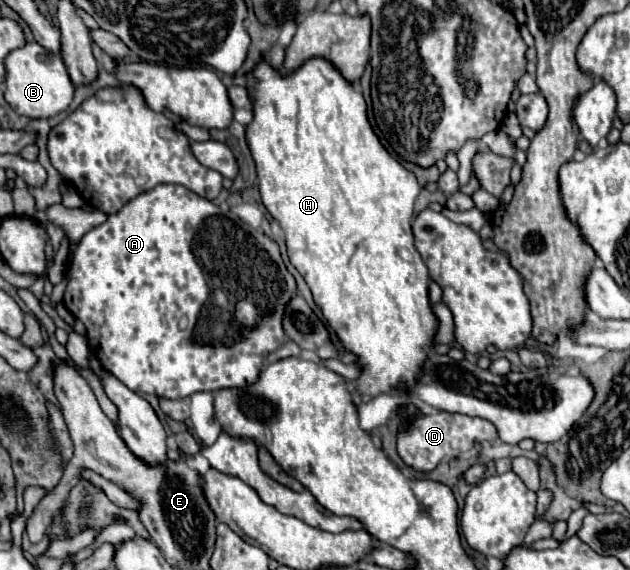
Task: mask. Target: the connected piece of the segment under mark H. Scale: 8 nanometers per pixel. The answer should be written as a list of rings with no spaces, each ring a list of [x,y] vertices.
[[[262,57],[244,77],[236,79],[236,83],[246,87],[248,95],[252,99],[254,119],[250,125],[246,125],[246,141],[248,141],[248,149],[252,153],[252,159],[256,163],[258,189],[262,195],[262,203],[270,211],[270,215],[280,221],[280,227],[284,231],[286,245],[288,245],[288,257],[290,257],[292,265],[302,273],[308,287],[312,289],[314,301],[322,309],[324,317],[328,319],[330,329],[334,329],[338,333],[344,347],[354,351],[360,357],[360,363],[364,365],[364,373],[360,375],[360,387],[356,389],[356,393],[360,395],[362,401],[368,401],[380,393],[398,393],[398,383],[406,383],[406,379],[414,379],[414,367],[418,367],[418,363],[422,363],[422,359],[426,359],[424,347],[432,343],[432,337],[438,327],[438,321],[430,309],[430,299],[428,299],[428,269],[426,269],[420,253],[414,247],[414,235],[410,229],[414,201],[422,189],[416,181],[416,175],[412,171],[408,171],[406,167],[402,167],[386,151],[386,147],[380,143],[378,135],[374,133],[374,129],[368,121],[368,107],[366,107],[362,93],[356,91],[356,85],[346,81],[342,77],[342,73],[328,59],[312,57],[312,59],[304,61],[292,73],[286,73],[286,71],[274,69],[268,63],[268,59]]]

